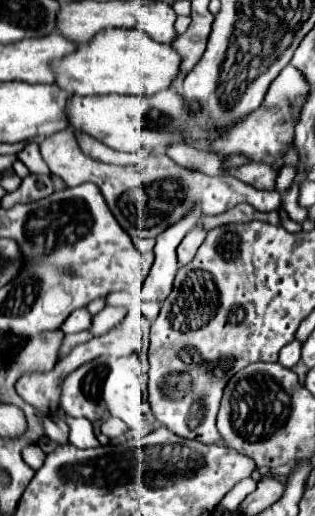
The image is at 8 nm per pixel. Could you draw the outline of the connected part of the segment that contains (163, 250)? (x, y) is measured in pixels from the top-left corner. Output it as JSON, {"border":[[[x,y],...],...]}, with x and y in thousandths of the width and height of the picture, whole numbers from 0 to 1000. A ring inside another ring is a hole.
{"border":[[[610,401],[610,409],[597,409],[597,417],[584,417],[584,424],[571,424],[571,432],[552,432],[546,440],[521,444],[521,452],[508,452],[495,459],[489,514],[444,560],[457,579],[521,583],[533,576],[533,568],[546,564],[552,533],[565,525],[559,479],[571,475],[584,455],[629,432],[635,421],[641,421],[635,401]]]}

